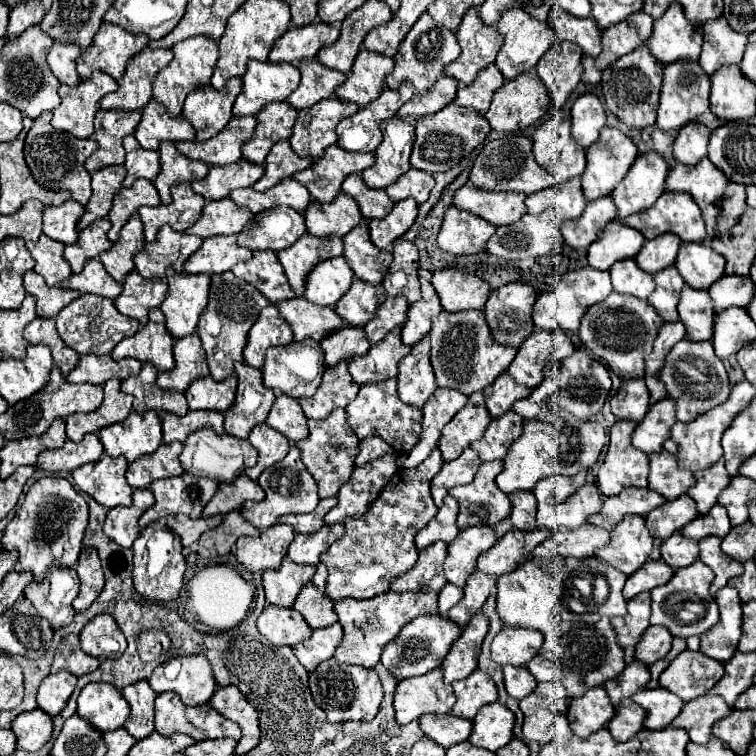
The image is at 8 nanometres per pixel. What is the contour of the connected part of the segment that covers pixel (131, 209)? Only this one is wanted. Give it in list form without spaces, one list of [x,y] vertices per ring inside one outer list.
[[[138,179],[130,189],[122,187],[116,193],[114,205],[108,213],[108,219],[112,221],[112,229],[108,231],[110,241],[120,239],[120,229],[126,225],[132,213],[136,213],[142,205],[148,205],[148,207],[160,205],[160,195],[156,193],[156,187],[146,179]]]

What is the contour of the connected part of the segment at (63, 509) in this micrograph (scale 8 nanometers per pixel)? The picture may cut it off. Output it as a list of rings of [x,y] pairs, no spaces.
[[[44,477],[36,481],[14,519],[8,523],[2,535],[2,549],[18,549],[20,559],[16,563],[16,571],[34,569],[48,561],[48,567],[72,567],[82,549],[82,535],[88,523],[88,505],[84,497],[62,477]]]

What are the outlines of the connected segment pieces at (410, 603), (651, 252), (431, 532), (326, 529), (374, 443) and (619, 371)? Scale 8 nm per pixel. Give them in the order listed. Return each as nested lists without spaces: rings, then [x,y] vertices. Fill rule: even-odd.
[[[388,591],[384,595],[376,595],[372,599],[344,599],[336,601],[334,605],[338,613],[338,621],[344,629],[344,639],[336,647],[334,657],[340,663],[348,665],[360,665],[366,669],[372,669],[384,651],[384,647],[398,635],[398,631],[410,623],[418,615],[426,613],[438,613],[437,593],[394,593]]]
[[[664,233],[652,241],[646,241],[642,251],[636,255],[636,263],[640,269],[648,273],[658,273],[670,265],[674,265],[680,247],[680,237],[672,233]]]
[[[448,497],[444,499],[444,505],[438,509],[434,519],[416,533],[416,549],[424,549],[436,541],[450,543],[458,535],[456,527],[456,515],[458,515],[458,503],[456,499]]]
[[[324,525],[318,533],[312,535],[296,535],[290,543],[288,557],[302,565],[318,565],[320,553],[324,553],[332,543],[336,543],[344,535],[344,525]]]
[[[366,437],[366,439],[360,441],[360,453],[356,457],[356,467],[366,465],[368,461],[376,461],[376,459],[384,457],[386,453],[394,453],[396,455],[396,451],[384,439],[380,439],[380,437]]]
[[[610,293],[602,303],[596,303],[582,317],[578,331],[580,341],[592,351],[594,359],[608,365],[622,379],[642,379],[644,377],[644,359],[652,351],[652,343],[658,335],[658,329],[664,321],[648,301],[642,301],[632,295]]]

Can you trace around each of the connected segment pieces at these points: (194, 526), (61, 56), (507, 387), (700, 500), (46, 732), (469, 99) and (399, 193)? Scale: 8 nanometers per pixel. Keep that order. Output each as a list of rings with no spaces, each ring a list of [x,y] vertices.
[[[168,515],[166,517],[168,529],[172,529],[174,533],[180,535],[184,547],[188,547],[194,541],[198,541],[198,537],[204,531],[220,525],[220,521],[222,521],[222,515],[214,515],[214,517],[208,517],[208,519],[202,519],[202,517],[200,519],[192,519],[192,517],[186,517],[186,515]]]
[[[58,41],[52,45],[48,53],[48,65],[60,83],[66,83],[72,87],[82,81],[80,75],[76,73],[78,55],[80,55],[80,49],[76,45],[62,45]]]
[[[502,373],[492,385],[488,385],[484,391],[484,399],[486,399],[486,407],[490,411],[490,415],[496,419],[504,413],[508,413],[512,409],[512,403],[518,399],[528,397],[528,393],[532,393],[532,389],[518,385],[508,373]]]
[[[720,459],[716,465],[708,469],[696,471],[694,477],[696,477],[696,485],[688,489],[688,495],[696,501],[696,507],[700,513],[708,513],[710,507],[716,505],[718,495],[730,481],[730,475],[724,467],[724,459]]]
[[[34,709],[28,713],[20,713],[12,721],[12,731],[18,739],[18,749],[22,751],[38,751],[52,737],[52,717],[42,709]]]
[[[490,65],[482,69],[470,85],[464,85],[458,89],[454,103],[460,107],[470,107],[478,113],[486,113],[494,97],[494,91],[500,89],[502,83],[504,83],[502,73],[496,69],[496,65]]]
[[[410,169],[394,185],[390,185],[386,189],[386,193],[388,193],[388,197],[394,203],[412,197],[420,205],[420,203],[426,203],[432,187],[434,187],[434,177],[430,173],[422,173],[418,169]]]

